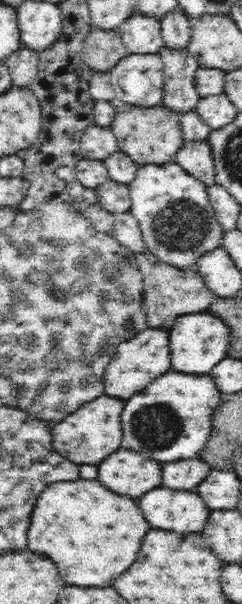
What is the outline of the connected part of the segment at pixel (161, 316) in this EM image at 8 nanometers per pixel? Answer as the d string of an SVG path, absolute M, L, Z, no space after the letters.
M150 252L135 254L135 260L142 272L142 304L146 309L147 325L150 327L166 327L170 329L180 315L206 311L212 301L213 291L206 287L204 278L196 269L174 267L170 263L160 261Z

